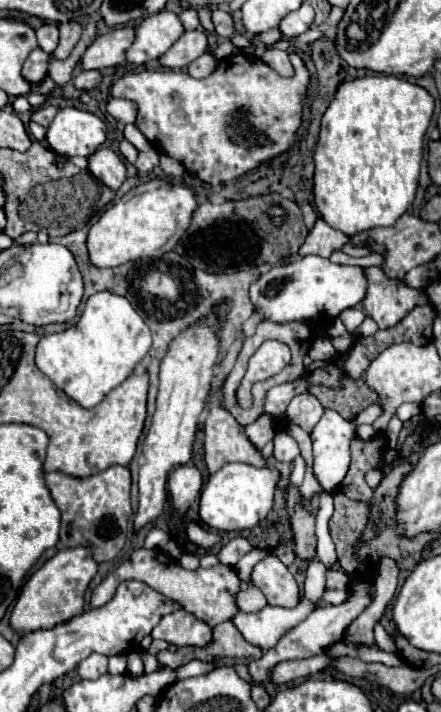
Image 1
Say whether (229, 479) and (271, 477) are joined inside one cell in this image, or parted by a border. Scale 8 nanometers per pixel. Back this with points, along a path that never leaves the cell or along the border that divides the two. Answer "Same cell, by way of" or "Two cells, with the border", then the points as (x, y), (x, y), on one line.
Same cell, by way of (261, 487)

